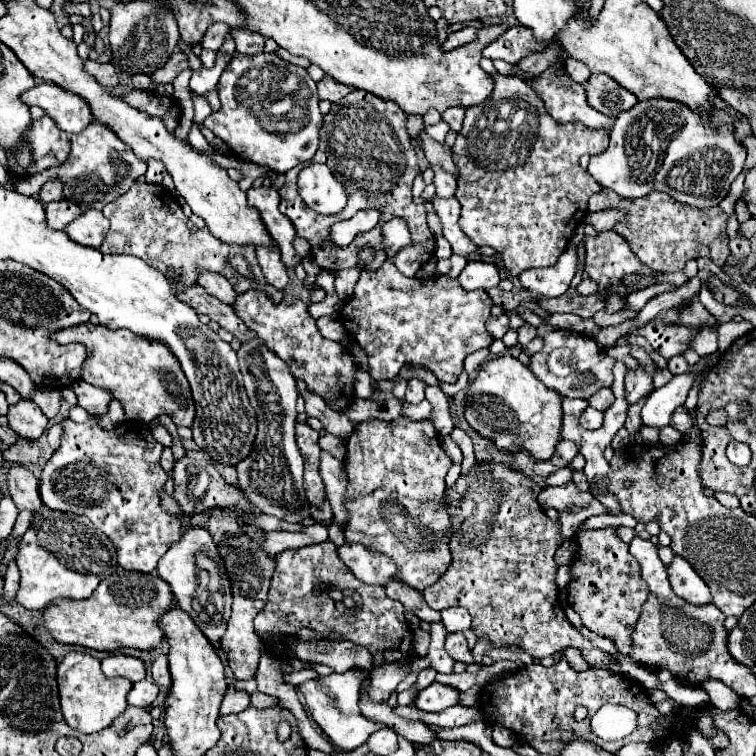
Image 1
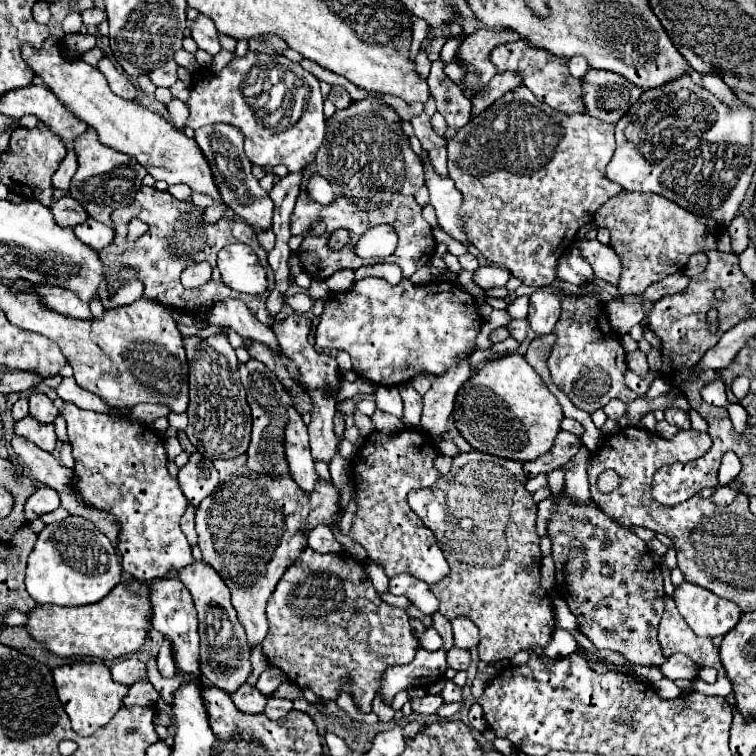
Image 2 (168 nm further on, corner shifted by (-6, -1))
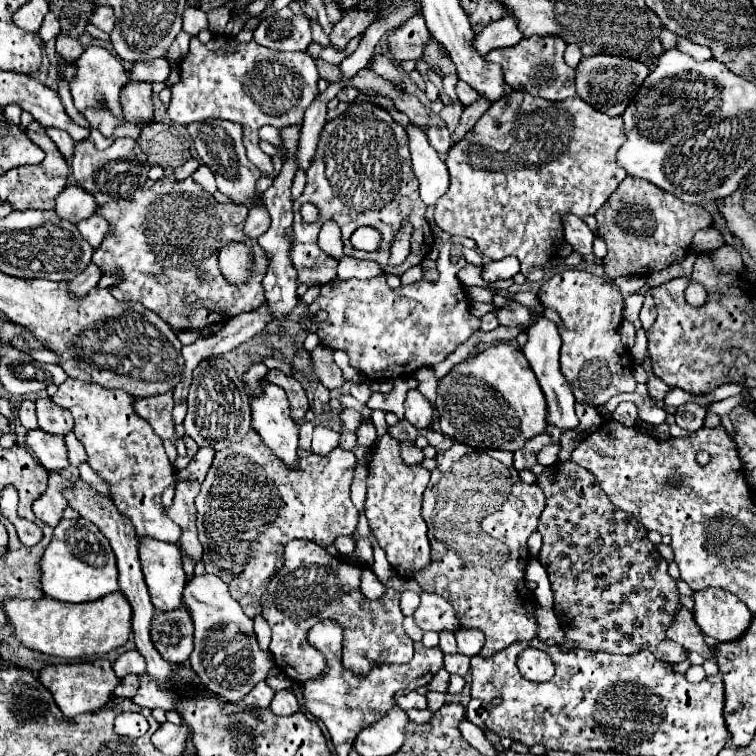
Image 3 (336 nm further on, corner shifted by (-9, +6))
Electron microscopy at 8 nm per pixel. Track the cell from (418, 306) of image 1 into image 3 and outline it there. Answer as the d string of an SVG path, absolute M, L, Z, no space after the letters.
M457 264L453 268L441 268L439 282L427 284L419 280L411 286L391 288L385 276L377 276L371 280L331 280L321 286L321 296L309 306L309 314L315 310L327 310L327 320L319 324L319 340L327 348L345 350L349 354L349 362L355 370L363 372L369 380L395 380L399 376L411 376L423 366L435 366L443 362L449 354L457 350L463 342L467 342L473 332L479 330L479 318L469 312L469 298L455 276Z

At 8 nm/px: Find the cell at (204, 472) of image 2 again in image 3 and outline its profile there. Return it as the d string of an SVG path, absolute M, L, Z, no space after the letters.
M199 448L199 452L191 458L191 464L189 464L185 470L179 470L177 476L179 476L181 480L191 480L191 482L203 484L207 472L209 472L209 468L211 468L213 454L215 454L213 448Z

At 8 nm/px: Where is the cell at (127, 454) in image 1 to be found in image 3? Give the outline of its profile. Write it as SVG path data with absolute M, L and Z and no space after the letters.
M67 378L57 394L51 398L55 404L67 408L75 420L75 436L87 450L89 466L107 482L109 496L123 512L131 518L139 538L155 538L163 542L177 544L183 558L183 568L187 576L193 576L195 562L183 556L183 548L179 544L181 528L175 526L167 516L167 508L161 502L161 494L165 488L175 486L179 482L175 468L171 466L163 440L153 432L151 424L133 412L133 400L127 392L107 390L97 384L81 382Z

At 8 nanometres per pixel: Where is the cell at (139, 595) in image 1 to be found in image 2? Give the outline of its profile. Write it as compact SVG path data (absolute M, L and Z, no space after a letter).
M130 577L118 583L100 603L92 607L60 607L60 605L38 605L28 611L26 629L32 639L42 643L56 657L98 657L112 661L128 653L138 651L150 629L150 599L148 585Z

